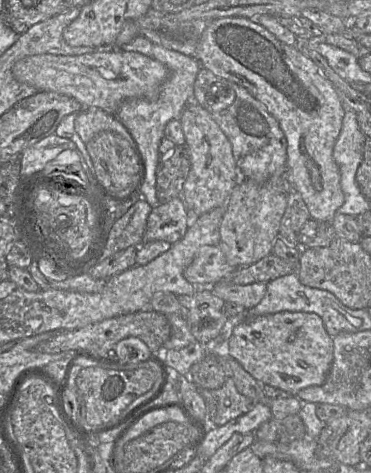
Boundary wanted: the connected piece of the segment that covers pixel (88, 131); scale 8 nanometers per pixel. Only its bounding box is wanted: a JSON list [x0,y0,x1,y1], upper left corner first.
[74,108,136,145]

